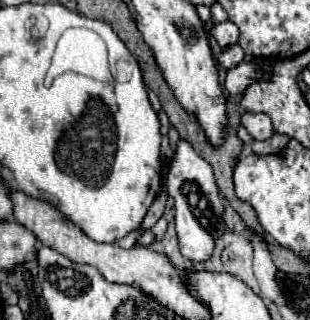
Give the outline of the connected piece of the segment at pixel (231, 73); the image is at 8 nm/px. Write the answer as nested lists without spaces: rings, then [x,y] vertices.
[[[243,60],[235,68],[229,68],[225,72],[225,90],[229,94],[245,92],[245,84],[249,84],[249,80],[253,80],[253,72],[257,72],[257,68],[253,68],[251,60]]]

